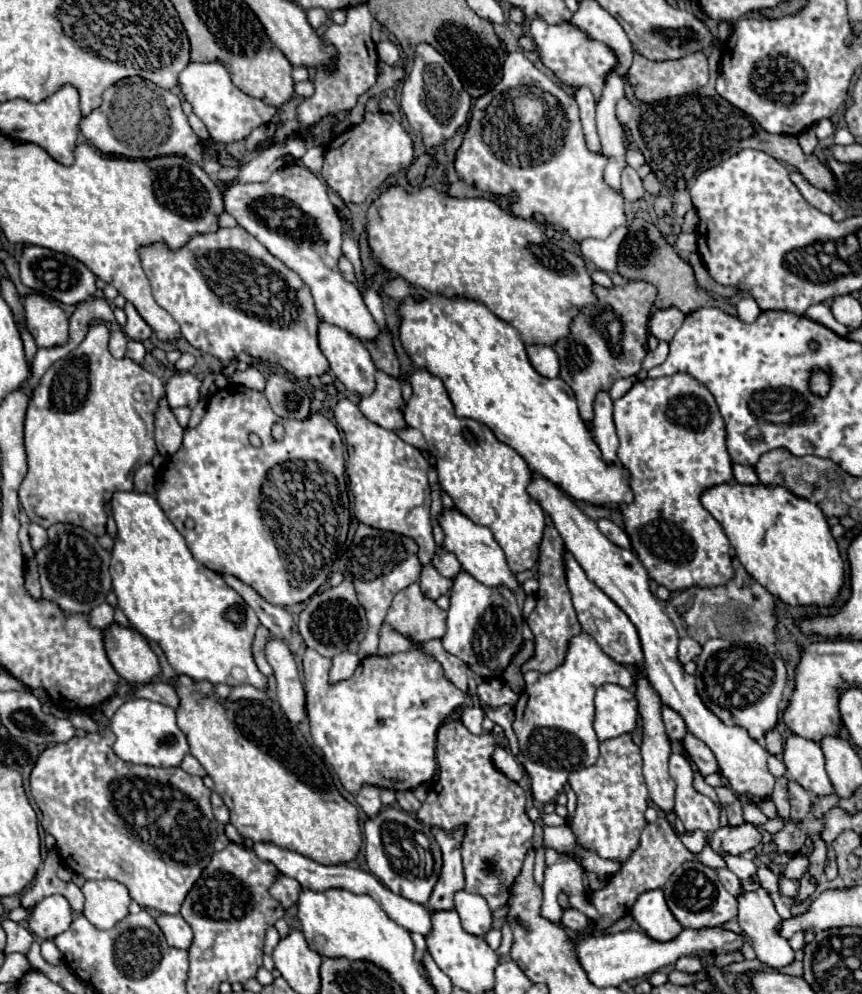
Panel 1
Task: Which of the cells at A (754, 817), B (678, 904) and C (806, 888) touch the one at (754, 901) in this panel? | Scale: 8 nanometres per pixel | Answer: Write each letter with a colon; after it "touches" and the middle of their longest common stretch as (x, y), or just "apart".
A: apart
B: touches (736, 908)
C: apart

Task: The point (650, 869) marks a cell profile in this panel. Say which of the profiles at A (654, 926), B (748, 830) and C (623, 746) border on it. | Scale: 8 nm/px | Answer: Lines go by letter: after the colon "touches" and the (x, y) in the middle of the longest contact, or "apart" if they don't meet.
A: touches (643, 893)
B: touches (711, 846)
C: touches (636, 846)

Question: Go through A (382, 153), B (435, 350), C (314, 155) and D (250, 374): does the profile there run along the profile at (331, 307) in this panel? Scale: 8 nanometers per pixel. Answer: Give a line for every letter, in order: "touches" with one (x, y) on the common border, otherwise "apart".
A: touches (322, 180)
B: apart
C: touches (308, 168)
D: apart

